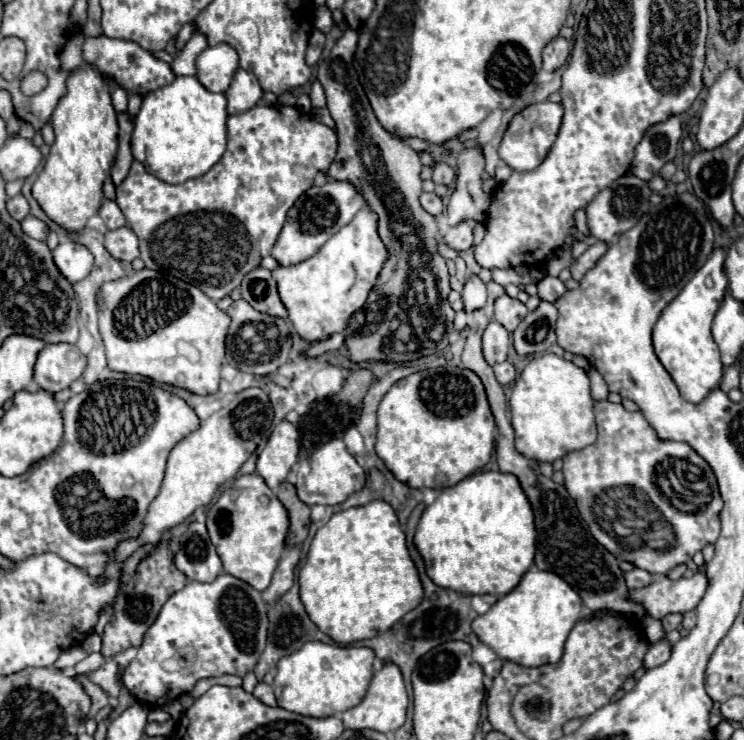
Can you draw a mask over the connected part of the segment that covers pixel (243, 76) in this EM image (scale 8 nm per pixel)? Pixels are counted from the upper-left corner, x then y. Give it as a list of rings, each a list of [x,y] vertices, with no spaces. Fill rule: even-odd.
[[[238,70],[230,88],[226,90],[228,98],[228,114],[240,114],[254,108],[262,100],[262,88],[256,76],[248,70]]]

